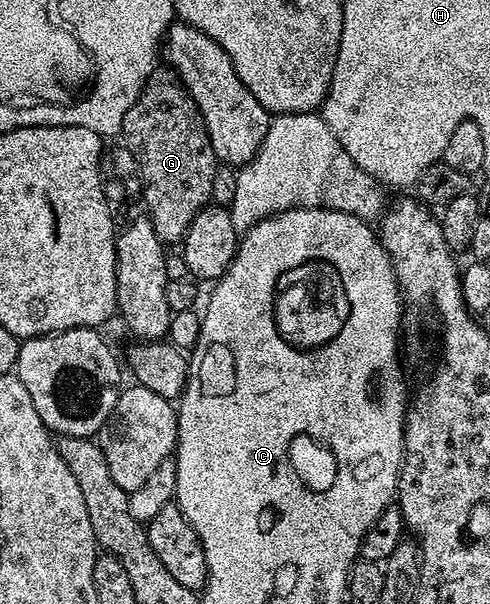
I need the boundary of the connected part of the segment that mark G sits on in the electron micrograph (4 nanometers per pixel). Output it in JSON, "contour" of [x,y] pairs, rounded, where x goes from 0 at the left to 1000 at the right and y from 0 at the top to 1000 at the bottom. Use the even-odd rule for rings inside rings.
{"contour":[[[333,114],[312,123],[282,164],[273,167],[273,174],[257,180],[257,194],[243,215],[243,222],[253,224],[251,242],[273,260],[278,276],[286,283],[290,336],[302,341],[298,361],[314,373],[327,401],[337,406],[365,404],[388,379],[396,359],[404,359],[412,344],[427,341],[445,275],[412,187],[394,167],[392,156],[384,152],[382,142],[357,123],[353,124]]]}

